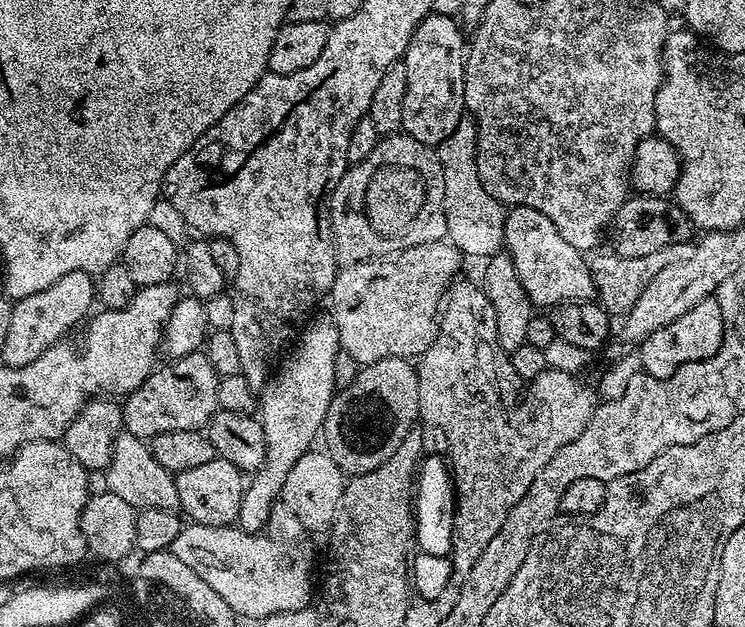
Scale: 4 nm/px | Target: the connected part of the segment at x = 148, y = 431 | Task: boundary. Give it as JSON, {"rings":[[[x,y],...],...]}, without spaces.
{"rings":[[[195,351],[164,363],[146,378],[146,382],[142,382],[142,386],[127,393],[122,400],[123,431],[134,434],[145,442],[170,430],[203,429],[218,411],[216,399],[220,377],[204,355]]]}

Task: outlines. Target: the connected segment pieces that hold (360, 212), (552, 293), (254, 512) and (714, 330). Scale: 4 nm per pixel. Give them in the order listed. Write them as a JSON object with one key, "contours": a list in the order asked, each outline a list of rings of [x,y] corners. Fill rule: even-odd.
{"contours":[[[[407,134],[385,136],[374,146],[374,151],[358,164],[344,171],[344,176],[336,184],[332,199],[328,202],[332,222],[332,245],[336,247],[337,257],[344,264],[356,264],[360,260],[374,260],[393,255],[410,246],[422,246],[438,242],[447,237],[446,214],[444,213],[444,179],[439,155],[429,145],[410,138]],[[382,172],[408,172],[420,184],[420,206],[414,216],[396,232],[382,232],[376,228],[370,216],[368,194],[378,174]]],[[[521,204],[507,209],[503,247],[518,270],[518,278],[530,302],[537,309],[551,310],[569,300],[592,300],[595,297],[592,269],[585,253],[570,246],[570,242],[558,234],[554,222],[550,222],[550,218],[539,210]]],[[[331,318],[311,320],[299,329],[290,351],[273,371],[258,396],[258,419],[268,445],[264,464],[251,473],[244,489],[238,521],[238,527],[242,531],[260,534],[267,529],[270,506],[274,506],[280,499],[286,474],[294,470],[294,462],[298,462],[302,454],[309,452],[315,445],[312,444],[315,440],[317,443],[324,426],[326,410],[337,391],[334,358],[342,349],[336,324]]],[[[714,298],[698,302],[694,310],[686,310],[682,318],[670,322],[670,326],[662,326],[662,330],[654,330],[650,338],[646,338],[639,345],[638,364],[648,376],[659,380],[670,378],[682,365],[690,362],[698,362],[718,354],[718,350],[724,341],[724,319],[722,310]]]]}

